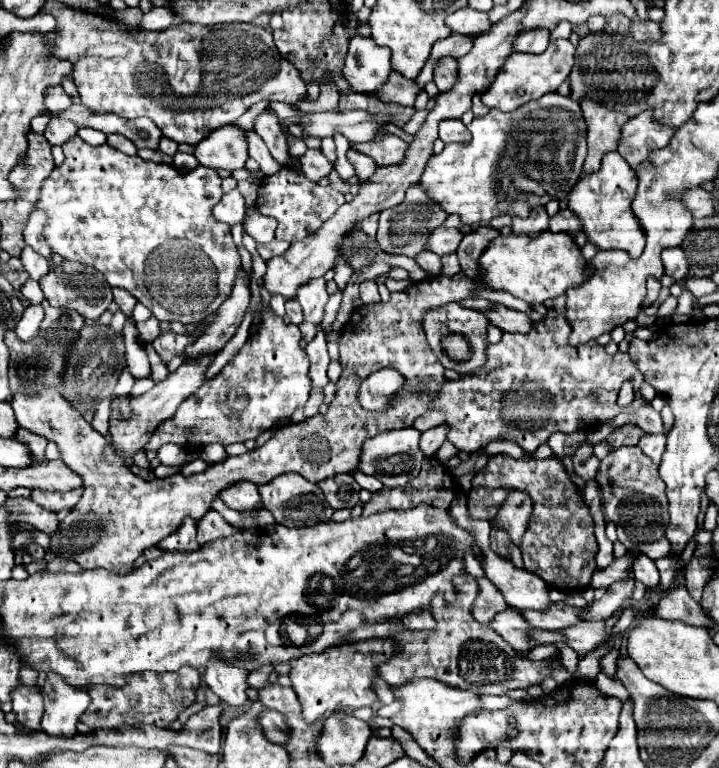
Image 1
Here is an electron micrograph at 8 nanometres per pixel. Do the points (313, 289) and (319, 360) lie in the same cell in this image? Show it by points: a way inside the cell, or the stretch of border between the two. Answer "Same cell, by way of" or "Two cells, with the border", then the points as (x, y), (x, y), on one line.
Two cells, with the border (308, 343), (310, 343), (317, 336), (317, 327), (321, 325)

